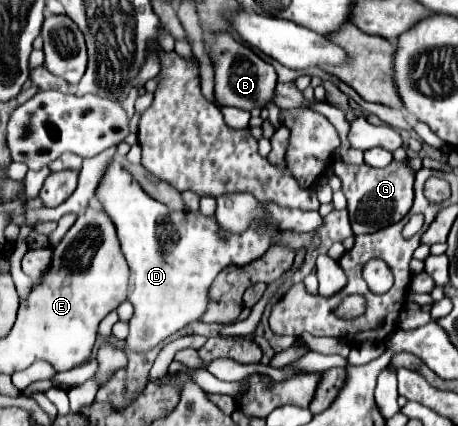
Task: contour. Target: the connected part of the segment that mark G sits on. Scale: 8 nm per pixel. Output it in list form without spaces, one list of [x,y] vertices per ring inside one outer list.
[[[343,160],[333,164],[333,172],[341,180],[341,188],[347,196],[349,220],[353,234],[371,234],[399,222],[413,206],[413,182],[415,174],[405,166],[405,162],[391,162],[387,168],[371,168],[367,164],[349,166]]]

